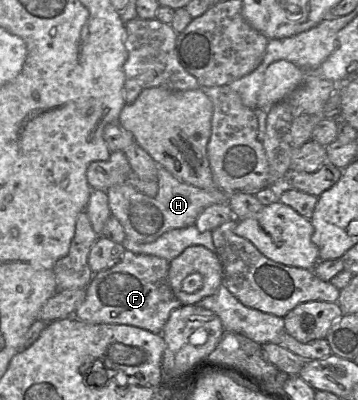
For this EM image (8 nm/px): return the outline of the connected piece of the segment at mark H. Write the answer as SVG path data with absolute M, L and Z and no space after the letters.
M160 166L157 173L157 183L158 192L155 197L149 197L140 193L127 182L113 186L106 191L111 214L121 223L122 227L124 228L126 237L135 242L150 243L155 241L162 234L169 230L193 226L195 225L198 216L208 206L214 204L228 204L228 193L220 189L206 191L193 185L187 184L178 180L169 171Z

